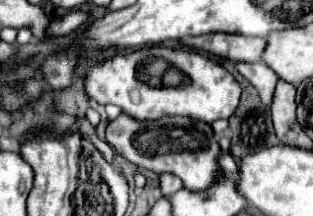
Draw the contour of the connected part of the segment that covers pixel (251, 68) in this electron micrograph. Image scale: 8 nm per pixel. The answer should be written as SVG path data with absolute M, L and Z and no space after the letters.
M238 63L236 69L242 73L242 77L246 81L250 81L258 89L262 103L270 109L274 89L276 89L276 81L278 81L274 71L270 71L264 63Z

